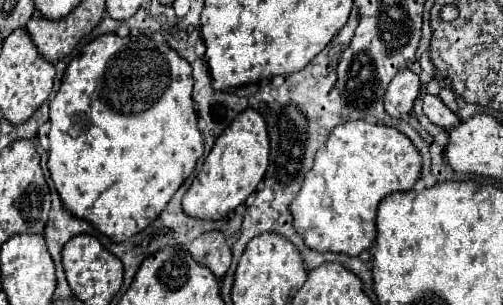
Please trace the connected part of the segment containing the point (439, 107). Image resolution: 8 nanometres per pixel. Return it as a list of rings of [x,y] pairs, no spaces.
[[[425,95],[423,97],[423,111],[435,125],[439,125],[447,131],[459,123],[459,117],[437,95]]]

